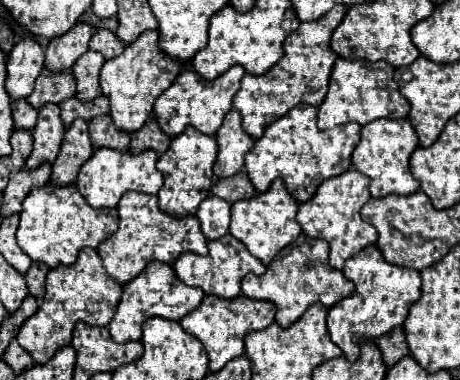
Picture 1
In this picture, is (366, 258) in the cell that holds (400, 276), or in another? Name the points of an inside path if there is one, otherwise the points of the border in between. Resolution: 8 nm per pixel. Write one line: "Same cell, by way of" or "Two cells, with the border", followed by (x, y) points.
Same cell, by way of (387, 281)

